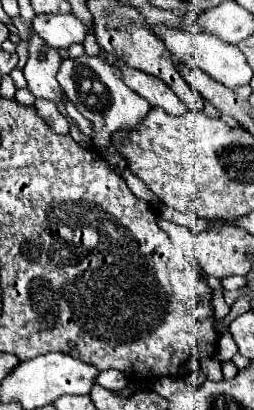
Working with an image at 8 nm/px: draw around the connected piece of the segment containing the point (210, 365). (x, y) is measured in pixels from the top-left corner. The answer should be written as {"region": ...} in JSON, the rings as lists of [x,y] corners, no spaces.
{"region":[[[207,359],[207,361],[203,361],[203,371],[205,371],[207,379],[211,379],[211,381],[221,381],[223,379],[221,361],[219,359]]]}

